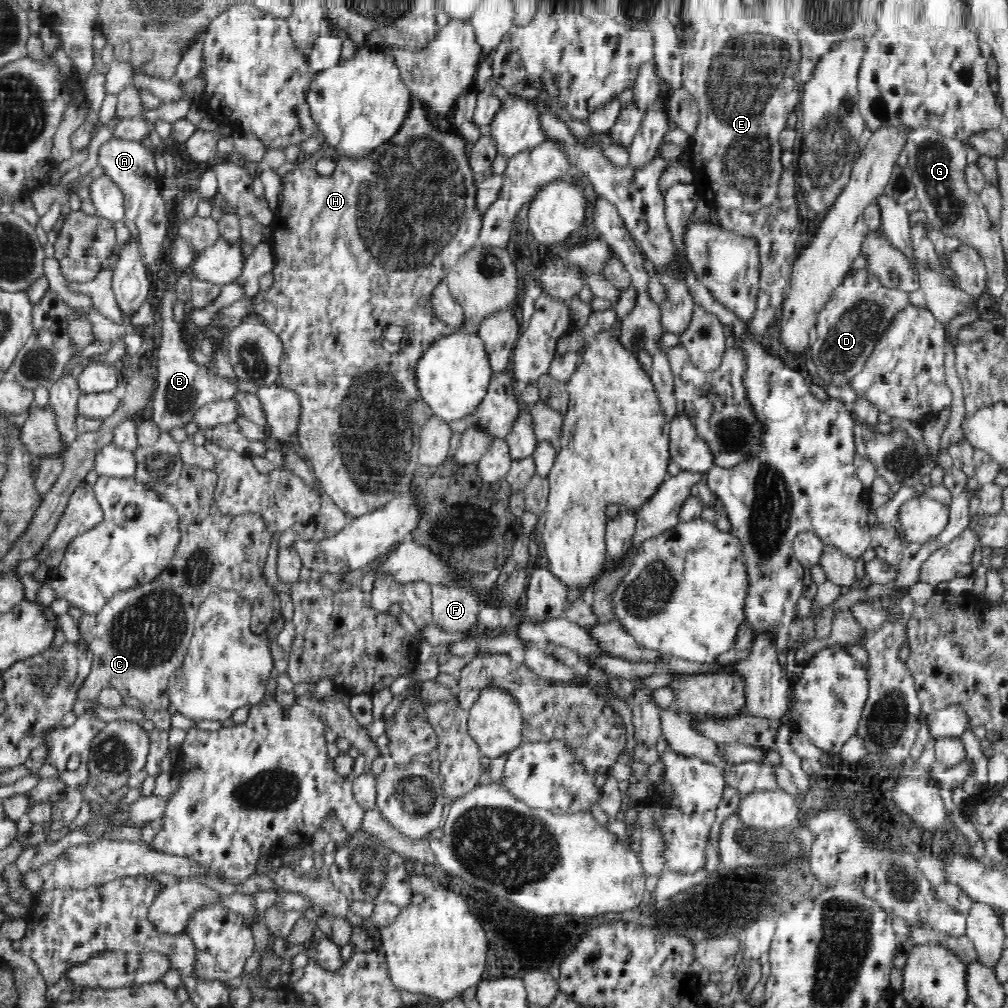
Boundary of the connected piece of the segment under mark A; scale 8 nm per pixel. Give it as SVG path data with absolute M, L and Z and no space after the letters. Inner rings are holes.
M112 137L104 142L98 150L98 162L104 174L114 181L122 191L125 215L135 222L139 234L139 246L142 260L146 266L156 264L164 251L166 238L169 232L169 218L166 204L162 199L162 179L158 174L158 167L154 157L141 141Z

